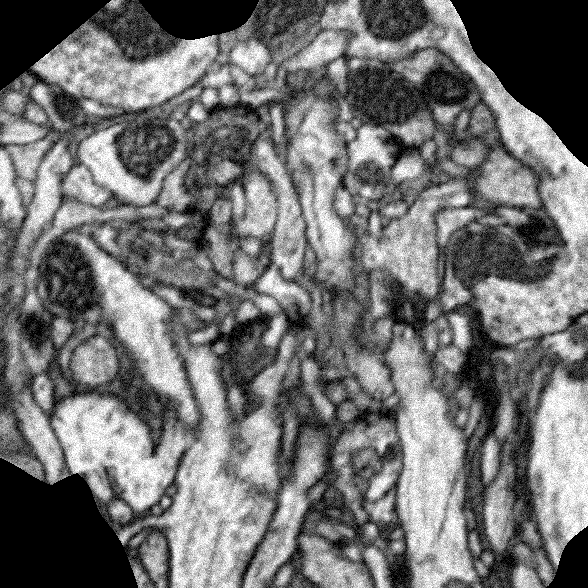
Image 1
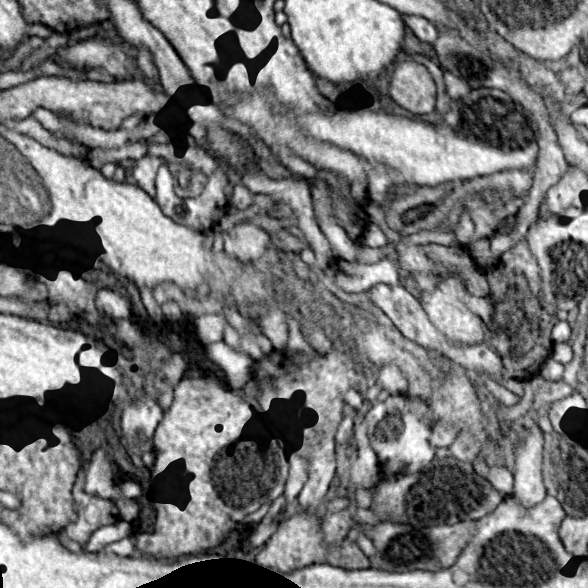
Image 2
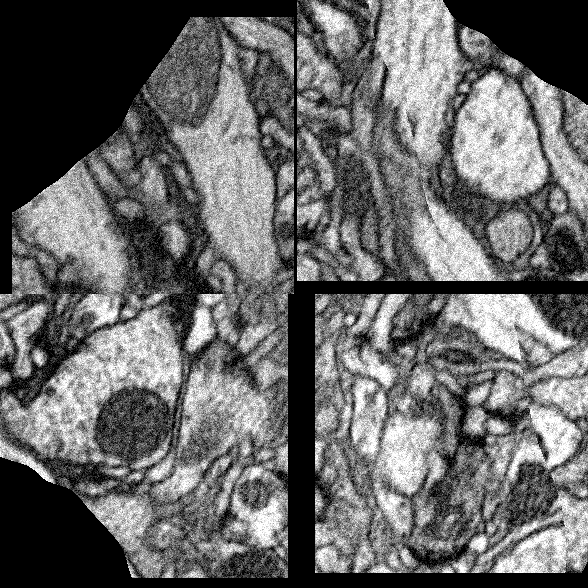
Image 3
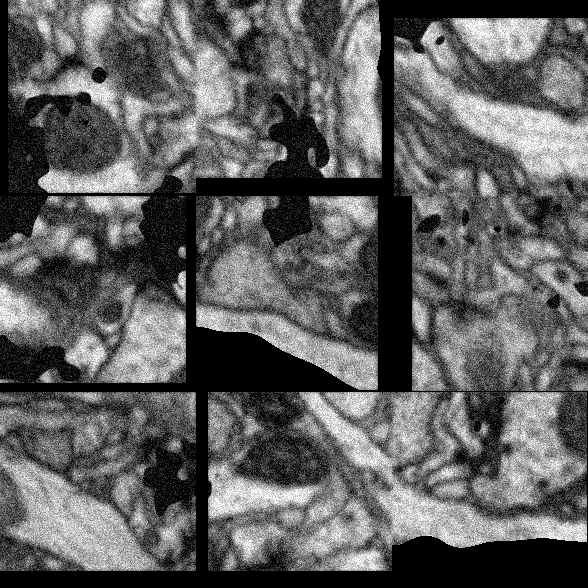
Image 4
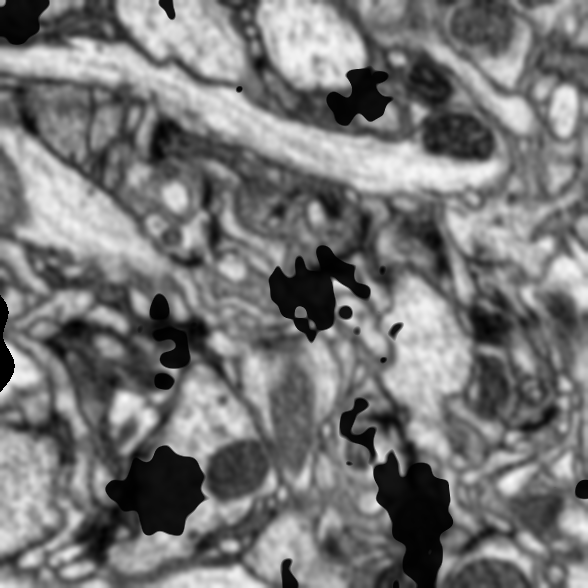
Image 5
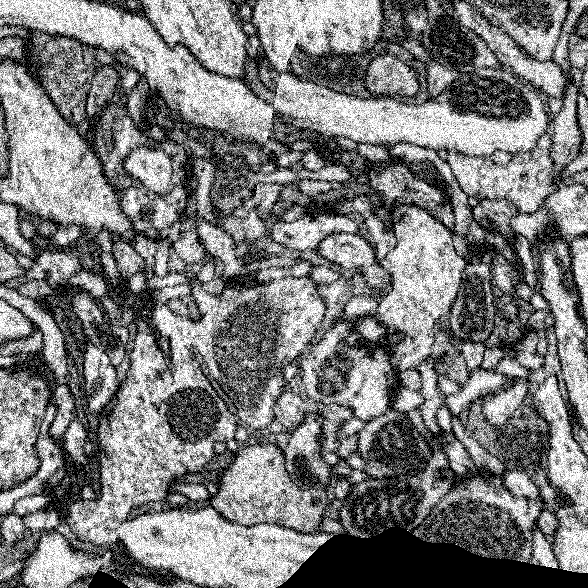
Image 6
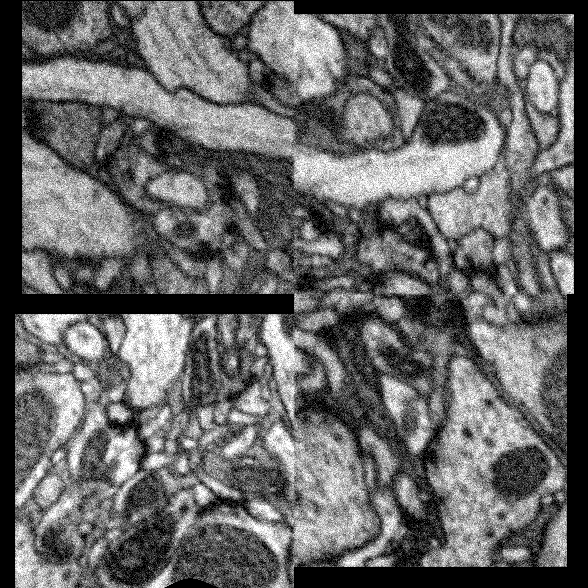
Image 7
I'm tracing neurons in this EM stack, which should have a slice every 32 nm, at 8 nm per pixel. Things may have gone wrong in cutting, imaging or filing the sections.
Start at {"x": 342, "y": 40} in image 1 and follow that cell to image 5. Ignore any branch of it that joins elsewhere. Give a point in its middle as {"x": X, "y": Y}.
{"x": 512, "y": 482}

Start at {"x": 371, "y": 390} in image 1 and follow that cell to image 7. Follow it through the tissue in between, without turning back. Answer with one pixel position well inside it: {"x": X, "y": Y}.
{"x": 237, "y": 256}

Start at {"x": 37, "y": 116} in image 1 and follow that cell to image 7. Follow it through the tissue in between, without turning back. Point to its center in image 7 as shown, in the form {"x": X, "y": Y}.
{"x": 569, "y": 179}

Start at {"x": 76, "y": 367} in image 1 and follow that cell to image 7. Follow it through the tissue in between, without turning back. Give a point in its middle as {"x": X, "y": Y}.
{"x": 366, "y": 117}

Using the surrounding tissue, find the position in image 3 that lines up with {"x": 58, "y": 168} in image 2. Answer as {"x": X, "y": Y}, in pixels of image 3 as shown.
{"x": 235, "y": 104}

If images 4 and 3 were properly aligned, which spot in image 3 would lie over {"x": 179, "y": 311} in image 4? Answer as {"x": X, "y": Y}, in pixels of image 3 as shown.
{"x": 178, "y": 348}

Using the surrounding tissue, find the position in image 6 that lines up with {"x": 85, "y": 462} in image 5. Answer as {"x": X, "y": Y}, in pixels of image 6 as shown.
{"x": 64, "y": 412}

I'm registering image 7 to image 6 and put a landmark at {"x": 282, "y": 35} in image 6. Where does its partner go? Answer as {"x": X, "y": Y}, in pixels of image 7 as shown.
{"x": 288, "y": 48}

